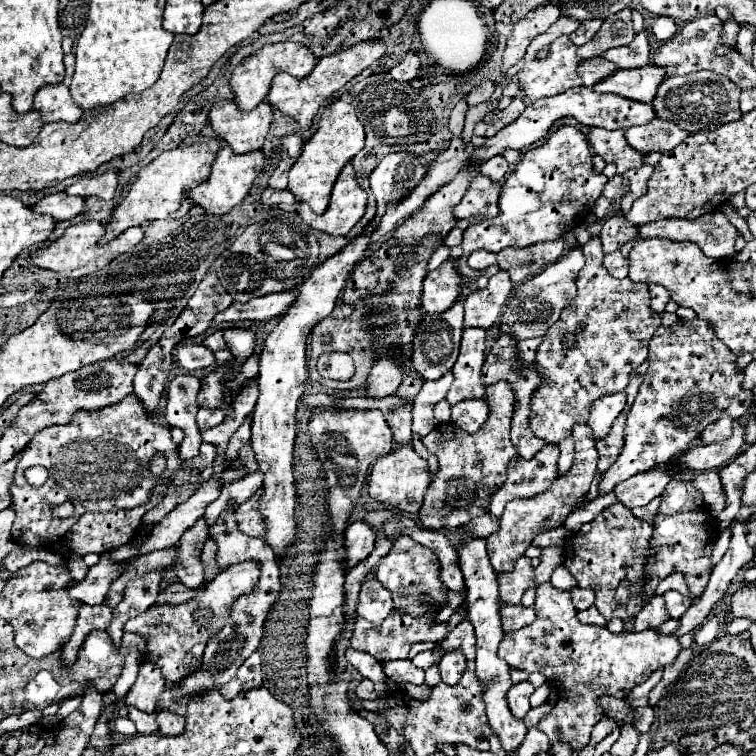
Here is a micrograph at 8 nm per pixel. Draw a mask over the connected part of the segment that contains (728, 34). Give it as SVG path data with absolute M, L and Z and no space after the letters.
M731 17L723 23L723 41L727 45L733 45L735 47L735 39L737 39L737 31L739 31L739 23Z

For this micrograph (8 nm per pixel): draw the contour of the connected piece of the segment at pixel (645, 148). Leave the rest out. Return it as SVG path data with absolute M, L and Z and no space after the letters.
M655 117L653 121L649 121L645 125L629 127L625 131L625 137L627 137L627 143L641 153L649 153L649 151L665 153L665 151L677 147L687 137L687 131L679 129L671 121L663 121L663 119Z

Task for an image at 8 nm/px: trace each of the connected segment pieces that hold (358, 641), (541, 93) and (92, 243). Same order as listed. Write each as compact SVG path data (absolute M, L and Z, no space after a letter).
M393 607L393 613L379 625L373 627L365 619L357 617L355 619L355 629L351 635L351 647L357 651L365 651L373 655L377 661L393 661L393 659L405 659L409 645L417 641L431 641L431 643L441 643L447 635L447 623L437 623L437 617L427 615L427 617L415 617L411 619L409 615L401 615L399 609Z
M563 35L555 39L545 59L529 61L517 73L517 79L525 89L525 103L531 105L541 97L553 97L569 87L583 85L575 71L579 63L581 59L577 57L575 45L569 41L569 37Z
M81 221L77 225L67 227L67 231L63 233L63 237L59 237L57 241L53 241L49 247L45 249L35 249L31 253L31 261L33 265L41 267L41 269L51 269L51 271L59 271L65 277L83 277L89 275L105 265L109 265L115 257L119 257L121 253L127 253L131 247L135 247L141 239L143 239L143 227L137 229L127 229L125 233L121 233L121 237L109 241L107 245L99 245L99 237L103 235L103 225L99 221Z

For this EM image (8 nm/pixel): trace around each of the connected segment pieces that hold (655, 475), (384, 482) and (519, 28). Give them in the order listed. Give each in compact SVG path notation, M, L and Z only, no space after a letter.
M651 469L645 473L637 473L629 481L623 481L619 487L615 487L615 493L625 507L633 509L647 505L653 497L661 495L667 483L669 473L665 469Z
M403 445L375 461L371 467L371 473L367 477L367 491L375 501L381 501L385 505L391 505L395 509L407 511L407 513L417 513L421 509L421 501L431 485L433 475L429 473L427 461L421 459L411 445Z
M547 3L547 5L539 5L537 9L529 11L523 19L519 19L507 39L507 47L503 53L503 71L507 71L511 65L515 65L517 61L523 59L529 43L539 35L545 33L557 19L561 17L559 5L555 3Z

